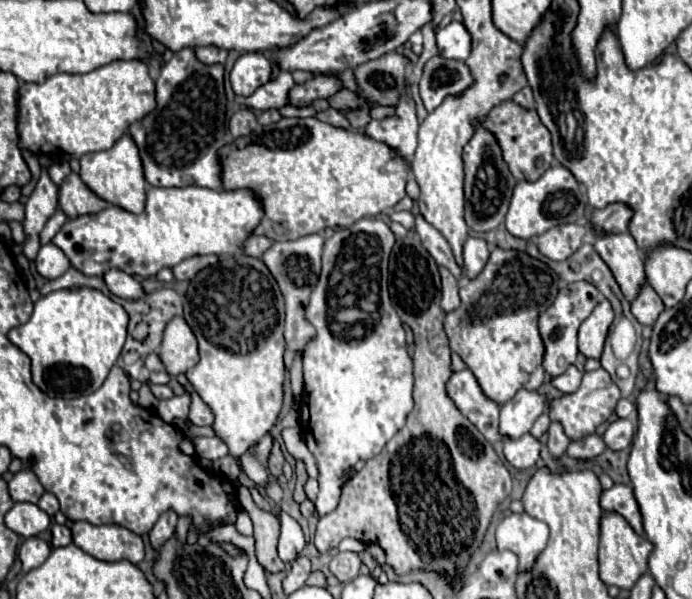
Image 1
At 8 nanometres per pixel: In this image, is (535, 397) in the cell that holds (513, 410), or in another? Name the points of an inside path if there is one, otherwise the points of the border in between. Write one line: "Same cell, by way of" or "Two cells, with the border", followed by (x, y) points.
Same cell, by way of (523, 403)

